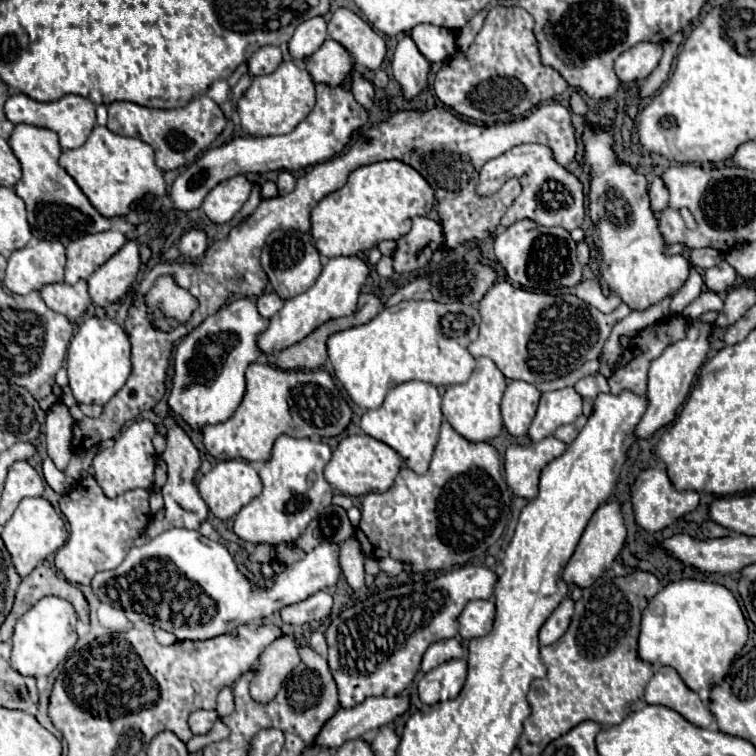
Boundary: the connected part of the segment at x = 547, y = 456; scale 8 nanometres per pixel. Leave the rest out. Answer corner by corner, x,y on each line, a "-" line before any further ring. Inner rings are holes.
544,437
536,443
512,443
504,457
504,475
514,495
524,499
536,497
540,471
566,451
566,443
556,437

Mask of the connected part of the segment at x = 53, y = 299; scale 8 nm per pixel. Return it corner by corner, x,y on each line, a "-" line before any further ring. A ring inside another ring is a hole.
78,281
76,285
68,285
68,283
44,285
40,289
40,295
52,311
62,313
68,319
78,319
80,315
84,315
84,311
92,303
86,281

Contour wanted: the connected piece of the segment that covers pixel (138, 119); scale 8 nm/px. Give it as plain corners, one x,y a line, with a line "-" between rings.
196,95
186,107
178,109
150,109
128,101
116,101
108,105
108,129
126,135
136,135
148,145
152,145
156,153
156,165
162,171
180,169
192,163
202,151
210,147
210,143
222,133
224,127
226,117
208,95

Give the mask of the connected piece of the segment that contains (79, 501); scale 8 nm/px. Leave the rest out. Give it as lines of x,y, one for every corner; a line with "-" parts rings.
88,475
70,493
60,499
60,511
70,525
70,537
56,551
56,569
74,585
90,585
92,577
106,569
116,569
132,547
146,543
146,525
152,519
148,509
148,491
136,489
116,499
108,499
96,479

